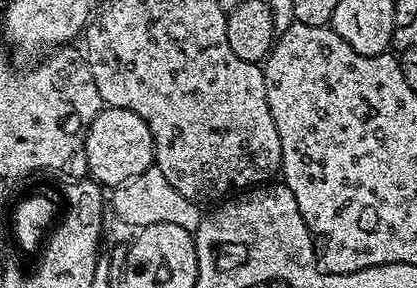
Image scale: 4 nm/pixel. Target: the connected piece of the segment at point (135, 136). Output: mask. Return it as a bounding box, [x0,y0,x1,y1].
[84,106,154,188]

